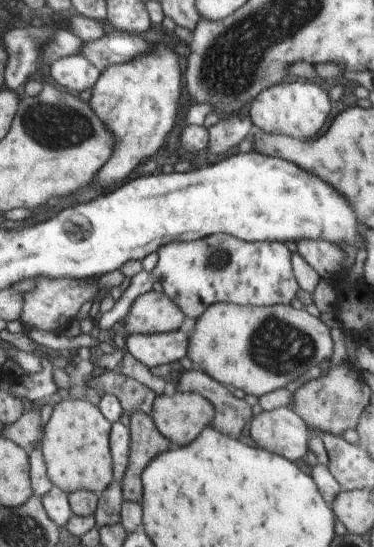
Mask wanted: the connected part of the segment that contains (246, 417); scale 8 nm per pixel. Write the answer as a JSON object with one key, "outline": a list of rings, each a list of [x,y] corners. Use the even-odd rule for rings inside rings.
{"outline":[[[186,370],[177,382],[177,391],[195,392],[202,395],[214,407],[215,415],[211,427],[230,438],[239,439],[243,427],[251,422],[251,406],[236,398],[232,391],[215,381],[203,370]]]}

